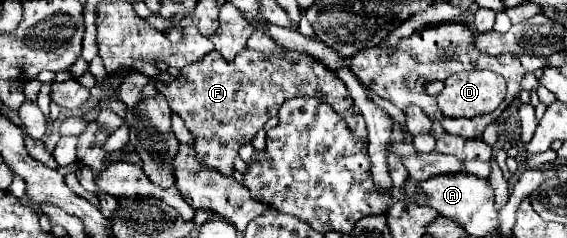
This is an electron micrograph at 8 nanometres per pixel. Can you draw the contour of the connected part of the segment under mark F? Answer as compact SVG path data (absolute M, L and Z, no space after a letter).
M244 48L232 62L226 62L216 50L200 62L194 62L180 70L180 76L170 82L158 82L156 88L164 94L170 110L178 114L186 128L194 134L194 150L198 162L214 168L222 176L232 176L234 156L238 148L254 138L256 130L262 130L270 116L278 114L278 108L296 96L318 98L330 104L350 126L350 130L368 140L364 118L352 112L352 102L346 86L324 64L308 54L298 54L280 48L278 54L266 56L262 52Z

